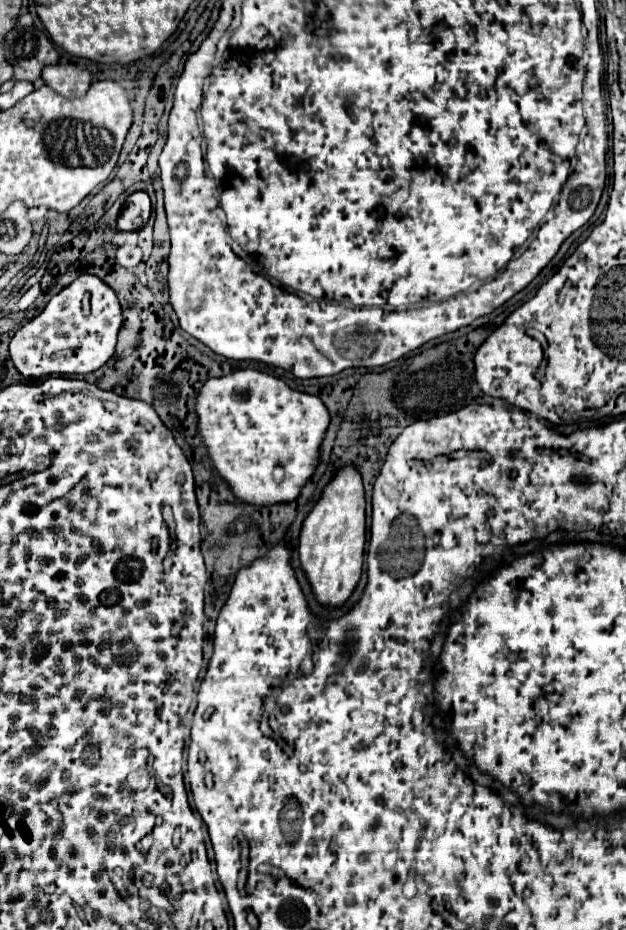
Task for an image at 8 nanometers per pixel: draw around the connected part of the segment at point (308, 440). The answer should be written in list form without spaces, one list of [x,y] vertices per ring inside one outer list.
[[[250,368],[206,380],[196,398],[196,412],[198,428],[214,468],[228,482],[238,500],[254,506],[298,498],[304,482],[312,476],[314,466],[318,464],[318,448],[330,424],[330,414],[318,396],[296,392],[280,378]]]

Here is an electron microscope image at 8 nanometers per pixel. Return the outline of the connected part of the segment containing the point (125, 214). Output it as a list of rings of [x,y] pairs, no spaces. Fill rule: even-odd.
[[[144,190],[132,192],[126,198],[124,210],[118,218],[118,230],[140,230],[150,216],[150,196]]]

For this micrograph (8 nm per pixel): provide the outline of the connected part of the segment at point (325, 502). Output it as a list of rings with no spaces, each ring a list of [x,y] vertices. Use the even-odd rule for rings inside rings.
[[[342,466],[332,480],[324,486],[322,496],[304,518],[298,552],[302,568],[314,588],[316,598],[328,606],[340,606],[348,600],[354,586],[360,580],[364,566],[364,544],[366,544],[366,500],[362,474],[356,466]]]

